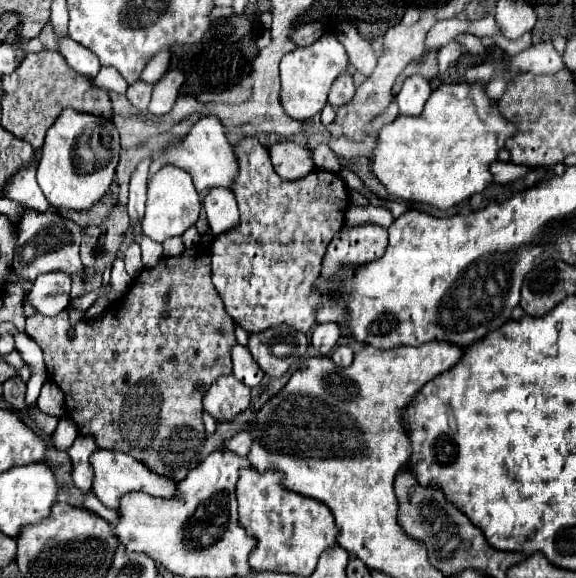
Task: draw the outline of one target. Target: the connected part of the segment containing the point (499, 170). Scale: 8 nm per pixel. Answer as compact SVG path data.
M496 161L494 167L492 167L492 173L494 173L494 181L500 183L500 185L508 185L512 181L518 181L522 177L526 177L532 169L526 167L526 165L516 165L516 163L502 163L502 161Z

